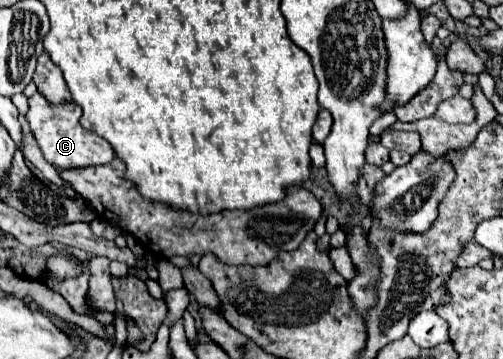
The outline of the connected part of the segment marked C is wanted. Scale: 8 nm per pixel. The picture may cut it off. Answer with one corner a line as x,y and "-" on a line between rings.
35,92
29,98
29,112
27,112
27,122
31,126
31,134
37,140
37,146
41,148
45,160
55,166
57,170
71,170
71,168
89,168
89,166
99,166
99,164
109,164
115,154
113,148
97,134
85,130
79,124
81,118
81,108
69,100
61,104
51,104
41,92

